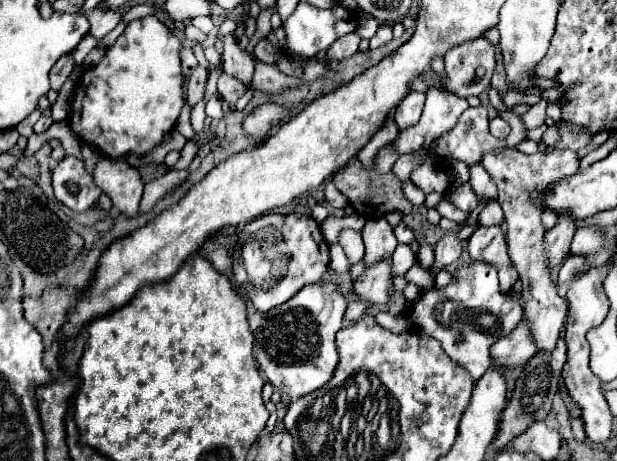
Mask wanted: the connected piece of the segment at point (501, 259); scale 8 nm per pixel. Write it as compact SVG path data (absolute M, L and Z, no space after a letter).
M479 225L469 237L469 255L473 261L487 261L497 267L503 293L509 293L517 281L515 265L507 253L507 241L501 227Z

